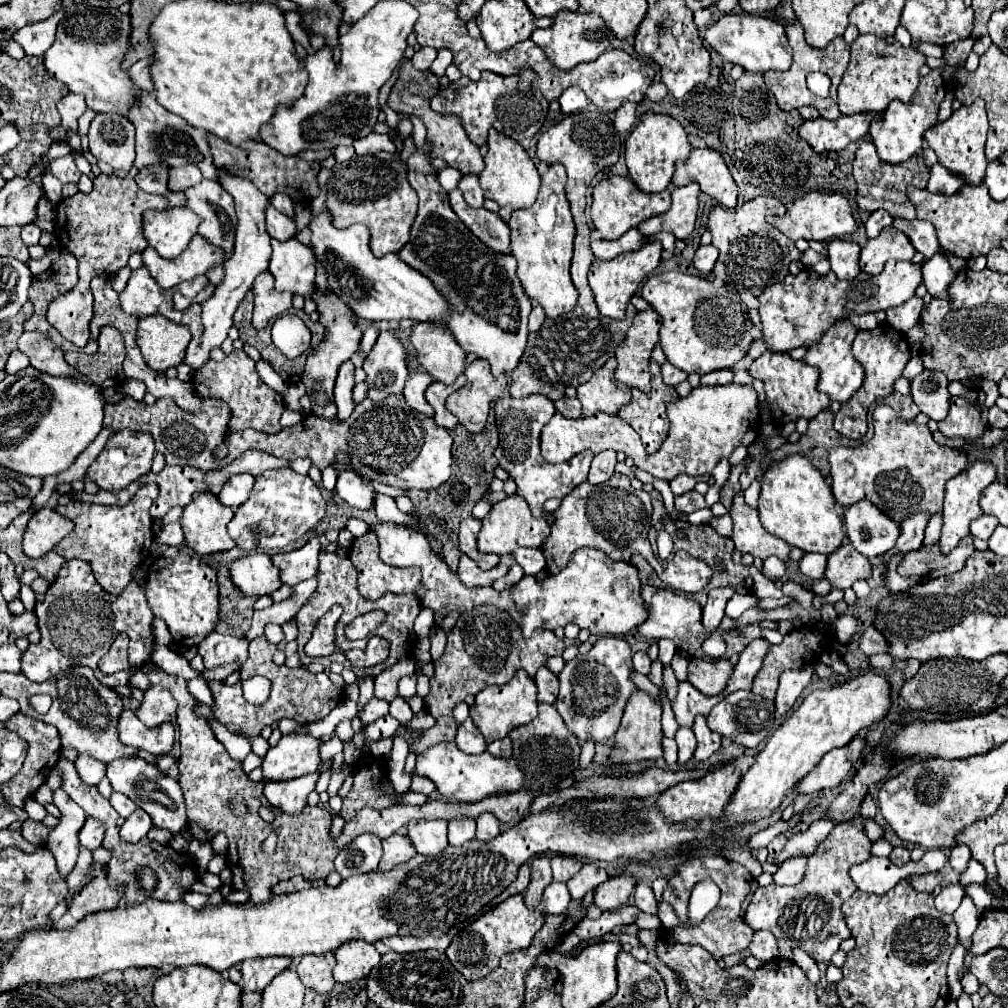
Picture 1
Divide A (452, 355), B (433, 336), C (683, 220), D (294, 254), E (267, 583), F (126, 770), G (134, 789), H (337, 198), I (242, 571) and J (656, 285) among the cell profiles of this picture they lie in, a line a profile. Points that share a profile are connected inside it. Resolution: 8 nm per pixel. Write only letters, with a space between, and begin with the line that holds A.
A B
C
D
E I
F G
H
J

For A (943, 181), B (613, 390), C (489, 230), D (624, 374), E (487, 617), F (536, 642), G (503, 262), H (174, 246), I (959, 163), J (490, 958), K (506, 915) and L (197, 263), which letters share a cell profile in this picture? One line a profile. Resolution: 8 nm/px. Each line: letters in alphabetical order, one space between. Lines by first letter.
A
B
C
D
E F
G
H
I
J K
L

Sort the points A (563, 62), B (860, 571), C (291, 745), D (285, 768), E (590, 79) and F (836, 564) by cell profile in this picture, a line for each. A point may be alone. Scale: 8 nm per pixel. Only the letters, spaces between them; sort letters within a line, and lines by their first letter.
A
B F
C D
E

